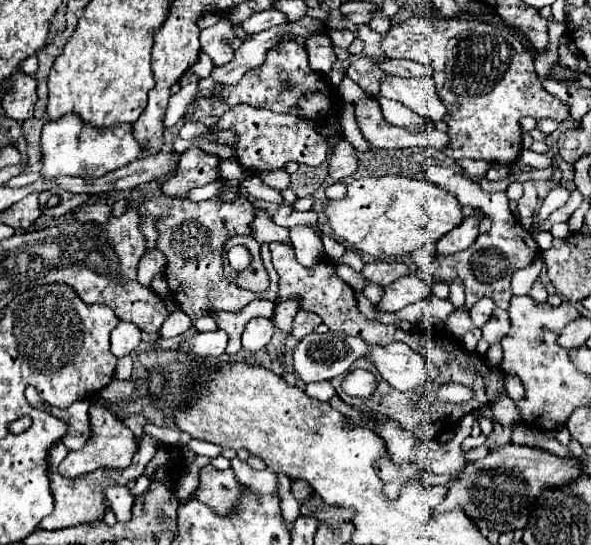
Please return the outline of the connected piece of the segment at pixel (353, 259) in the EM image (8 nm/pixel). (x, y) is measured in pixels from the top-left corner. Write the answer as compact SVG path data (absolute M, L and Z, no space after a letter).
M347 249L347 253L339 259L341 263L347 263L347 265L351 265L355 271L361 271L363 267L365 267L365 263L363 263L363 259L361 259L361 255L359 253L355 253L353 249Z

